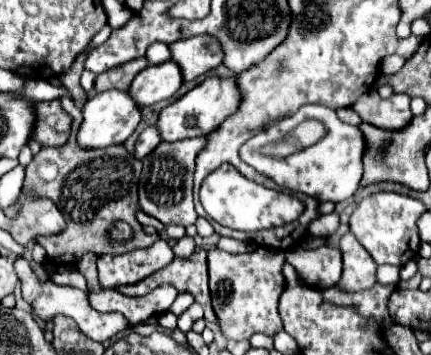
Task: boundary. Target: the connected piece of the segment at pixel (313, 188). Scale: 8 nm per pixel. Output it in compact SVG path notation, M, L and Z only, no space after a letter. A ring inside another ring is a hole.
M304 105L294 115L278 121L276 125L260 131L250 141L246 141L240 149L240 159L244 163L248 163L250 167L254 167L256 171L260 171L262 175L270 177L274 183L278 183L290 191L300 191L300 193L318 197L322 203L326 203L326 201L338 203L338 201L344 201L356 193L360 179L362 179L362 171L364 171L364 167L362 167L364 151L366 151L366 139L358 127L342 123L338 119L336 111L332 111L324 105ZM306 119L322 121L328 127L326 137L320 139L318 143L298 151L298 153L288 155L288 157L268 157L268 155L260 153L260 149L266 143L280 141L284 135L288 135L292 129L296 129Z

